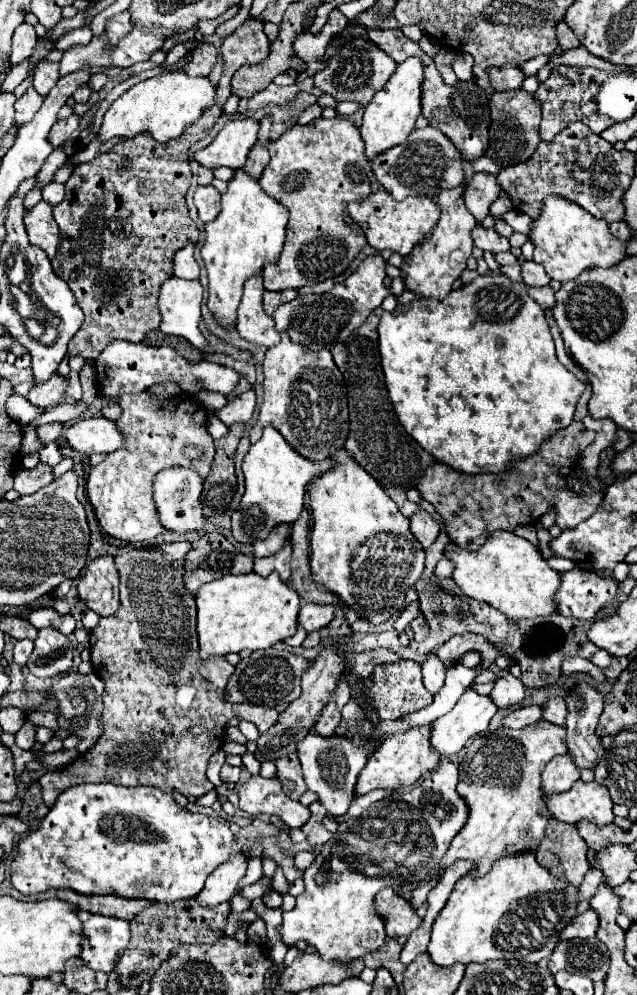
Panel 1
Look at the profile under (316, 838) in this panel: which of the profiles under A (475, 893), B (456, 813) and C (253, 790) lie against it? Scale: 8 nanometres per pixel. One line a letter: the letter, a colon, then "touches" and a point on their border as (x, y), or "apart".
A: apart
B: touches (325, 842)
C: touches (308, 818)

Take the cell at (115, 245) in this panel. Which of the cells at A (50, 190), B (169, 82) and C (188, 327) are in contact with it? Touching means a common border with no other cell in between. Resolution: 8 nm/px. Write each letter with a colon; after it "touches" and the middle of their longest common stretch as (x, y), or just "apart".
A: touches (63, 197)
B: touches (171, 139)
C: touches (157, 300)

